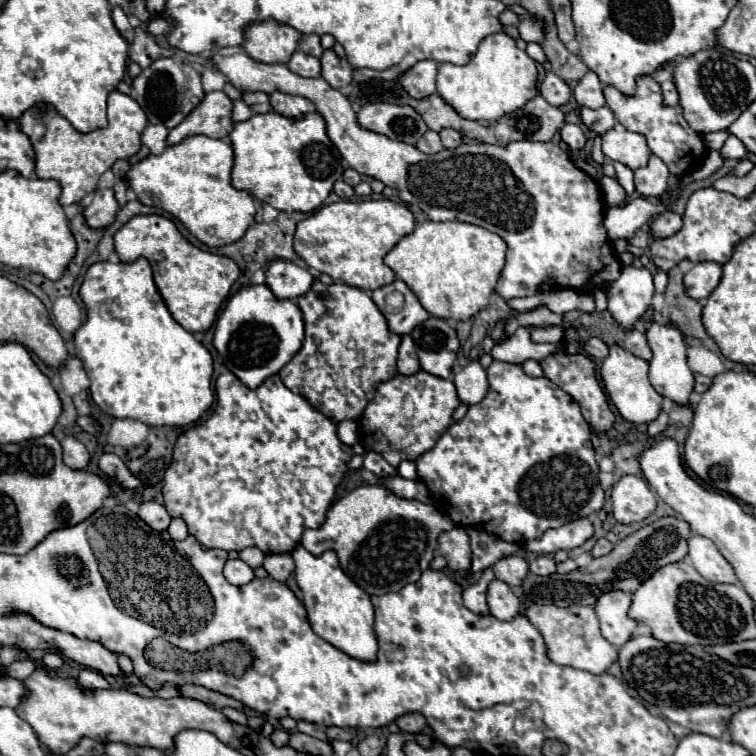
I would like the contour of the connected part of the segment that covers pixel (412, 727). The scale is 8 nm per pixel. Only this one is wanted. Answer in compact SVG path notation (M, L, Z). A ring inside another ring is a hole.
M421 713L401 715L395 723L399 725L399 729L401 729L403 733L419 733L419 731L423 731L423 727L427 725L427 721L425 721L425 717L423 717Z

